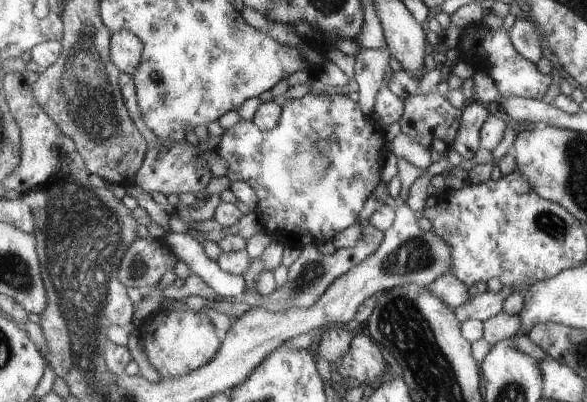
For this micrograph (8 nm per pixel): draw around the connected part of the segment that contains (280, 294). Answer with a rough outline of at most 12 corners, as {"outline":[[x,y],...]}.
{"outline":[[369,224],[358,245],[323,255],[305,245],[287,281],[260,308],[314,307],[337,279],[378,251],[385,231]]}

